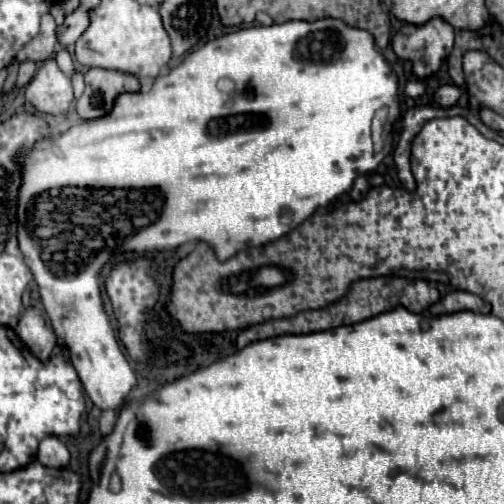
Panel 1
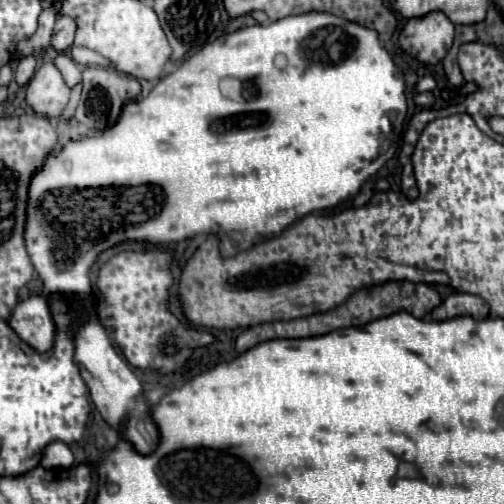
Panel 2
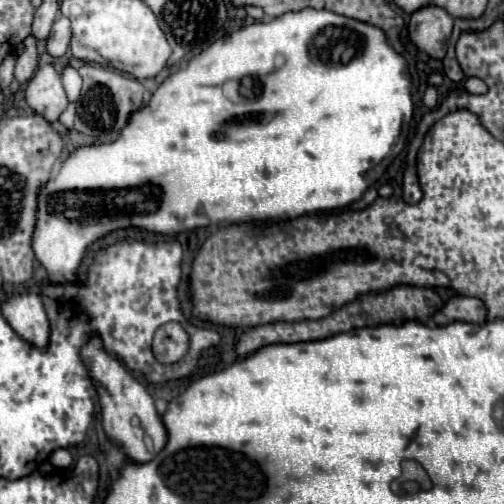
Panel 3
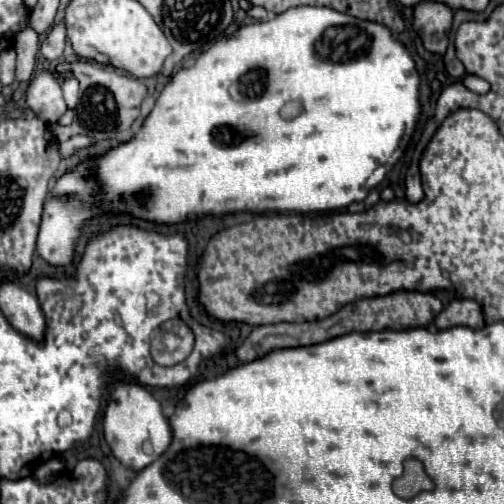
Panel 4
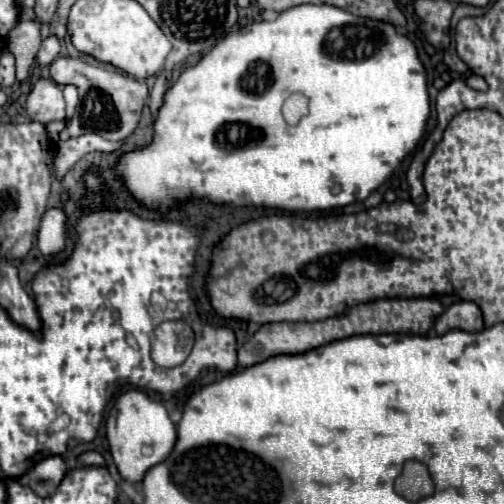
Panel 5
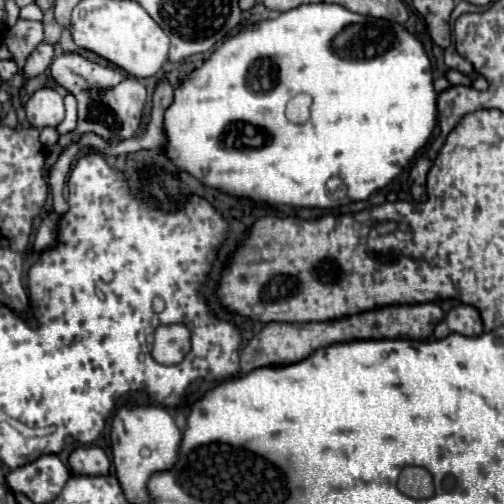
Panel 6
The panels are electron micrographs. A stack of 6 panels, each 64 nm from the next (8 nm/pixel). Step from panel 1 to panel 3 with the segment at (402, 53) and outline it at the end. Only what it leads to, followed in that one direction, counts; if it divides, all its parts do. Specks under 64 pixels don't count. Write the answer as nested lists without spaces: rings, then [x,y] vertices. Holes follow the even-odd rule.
[[[424,6],[410,18],[408,32],[412,42],[432,58],[444,58],[452,34],[454,18],[440,6]]]

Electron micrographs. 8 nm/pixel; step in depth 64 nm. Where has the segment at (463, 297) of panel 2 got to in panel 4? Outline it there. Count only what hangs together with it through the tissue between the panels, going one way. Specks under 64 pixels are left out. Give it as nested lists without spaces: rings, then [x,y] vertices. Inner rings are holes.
[[[454,300],[448,308],[444,308],[436,320],[438,330],[446,330],[452,326],[468,326],[468,328],[484,328],[484,316],[482,308],[474,300]]]

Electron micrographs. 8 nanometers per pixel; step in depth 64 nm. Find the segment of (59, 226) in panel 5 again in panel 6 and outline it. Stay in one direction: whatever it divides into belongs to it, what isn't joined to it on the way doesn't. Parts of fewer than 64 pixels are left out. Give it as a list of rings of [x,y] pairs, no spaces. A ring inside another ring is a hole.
[[[50,214],[46,220],[42,220],[34,238],[36,250],[46,250],[56,242],[56,220],[58,220],[58,214]]]

